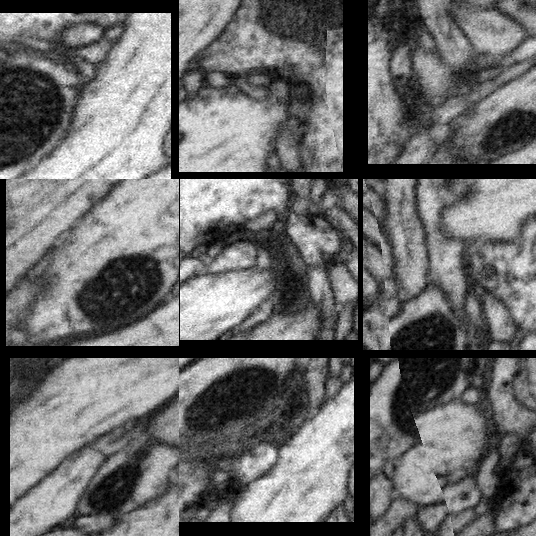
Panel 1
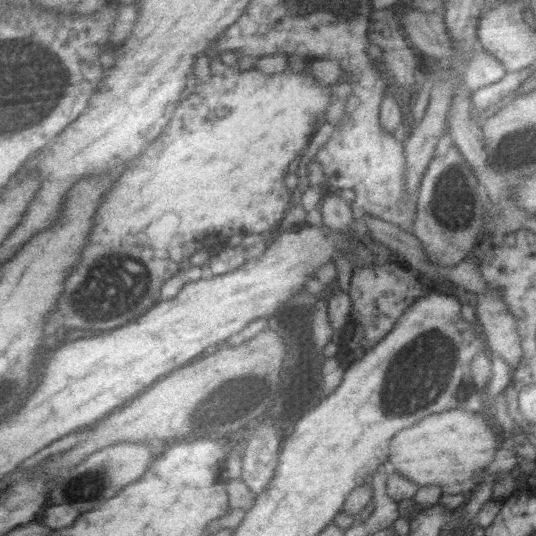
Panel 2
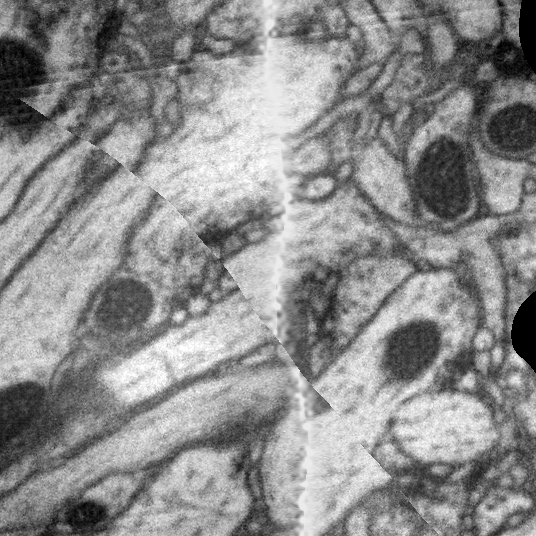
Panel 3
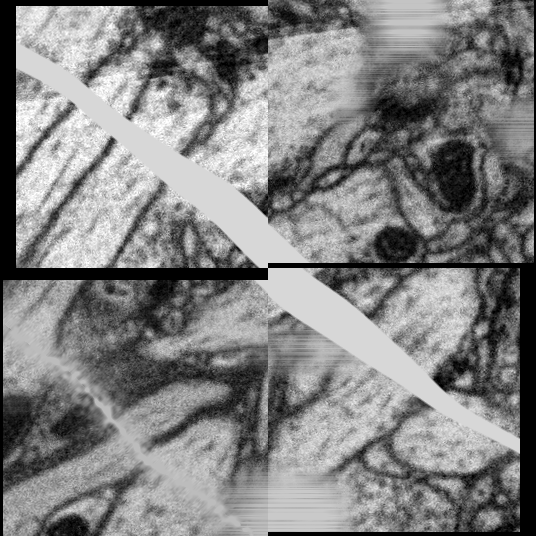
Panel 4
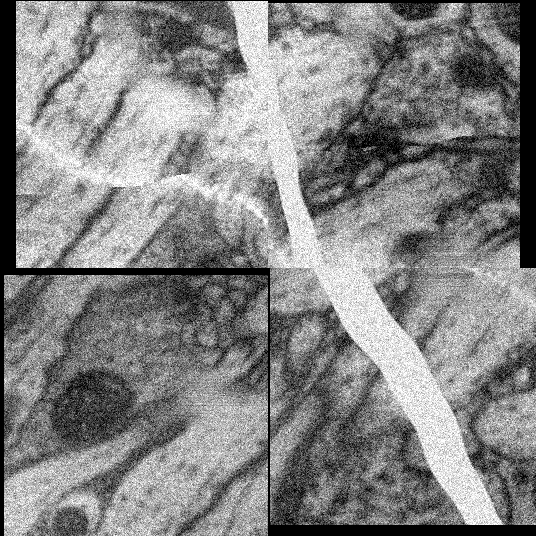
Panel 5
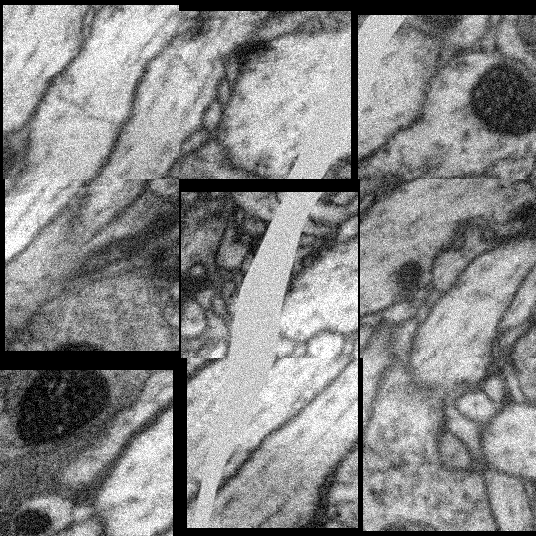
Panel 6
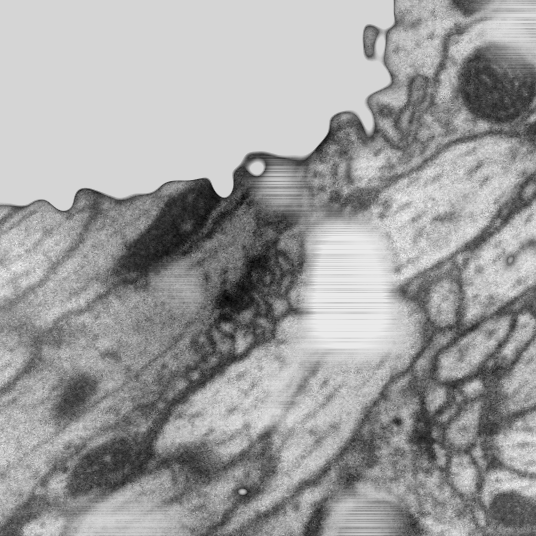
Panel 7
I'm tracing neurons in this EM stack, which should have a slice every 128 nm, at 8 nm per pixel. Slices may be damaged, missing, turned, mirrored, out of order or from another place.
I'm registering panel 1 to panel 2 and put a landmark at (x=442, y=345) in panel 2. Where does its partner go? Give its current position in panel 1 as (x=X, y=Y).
(x=444, y=324)

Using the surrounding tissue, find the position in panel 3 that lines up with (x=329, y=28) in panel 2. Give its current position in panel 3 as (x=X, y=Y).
(x=317, y=10)

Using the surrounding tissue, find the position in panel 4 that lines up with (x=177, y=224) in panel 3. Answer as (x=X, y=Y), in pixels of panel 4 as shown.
(x=165, y=219)

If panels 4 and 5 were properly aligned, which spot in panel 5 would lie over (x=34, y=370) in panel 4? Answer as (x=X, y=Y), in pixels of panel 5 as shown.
(x=36, y=357)

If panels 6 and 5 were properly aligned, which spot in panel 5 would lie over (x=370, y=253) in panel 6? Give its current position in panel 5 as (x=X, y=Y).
(x=371, y=233)

